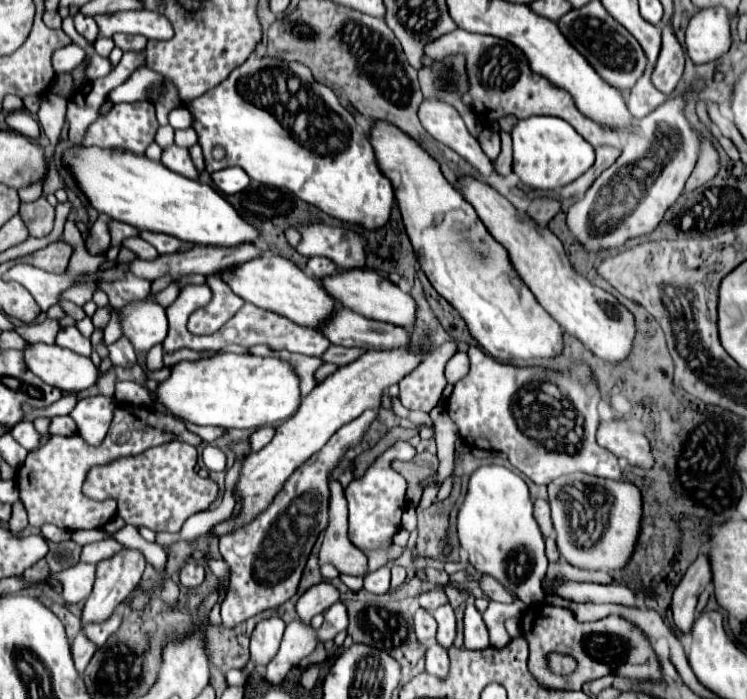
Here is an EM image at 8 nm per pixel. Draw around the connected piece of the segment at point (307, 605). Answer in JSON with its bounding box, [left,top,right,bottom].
[297,582,339,626]

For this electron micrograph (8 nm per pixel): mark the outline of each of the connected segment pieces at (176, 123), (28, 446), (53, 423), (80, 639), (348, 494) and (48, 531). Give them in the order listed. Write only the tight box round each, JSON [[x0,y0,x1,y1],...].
[[169,106,191,128],[11,422,41,452],[48,416,78,436],[71,634,95,674],[345,444,415,550],[41,524,71,542]]

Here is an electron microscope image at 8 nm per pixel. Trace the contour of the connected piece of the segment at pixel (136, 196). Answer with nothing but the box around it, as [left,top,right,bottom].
[65,146,261,248]

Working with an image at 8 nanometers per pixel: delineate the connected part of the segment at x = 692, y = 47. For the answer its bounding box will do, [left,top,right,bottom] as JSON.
[685,8,729,64]

